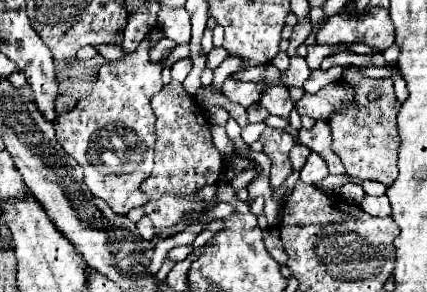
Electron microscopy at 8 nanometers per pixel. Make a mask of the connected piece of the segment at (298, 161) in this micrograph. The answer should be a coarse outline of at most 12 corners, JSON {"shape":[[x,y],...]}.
{"shape":[[302,144],[290,150],[294,170],[302,170],[310,150]]}

